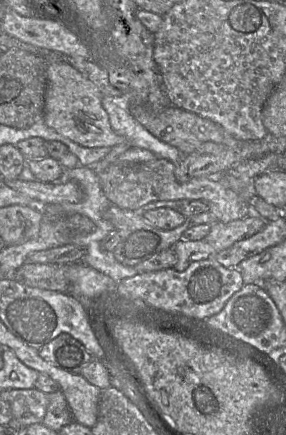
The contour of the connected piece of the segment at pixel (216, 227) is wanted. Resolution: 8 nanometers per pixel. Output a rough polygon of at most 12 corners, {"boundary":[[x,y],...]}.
{"boundary":[[253,212],[211,224],[204,240],[219,252],[256,234],[266,220]]}

